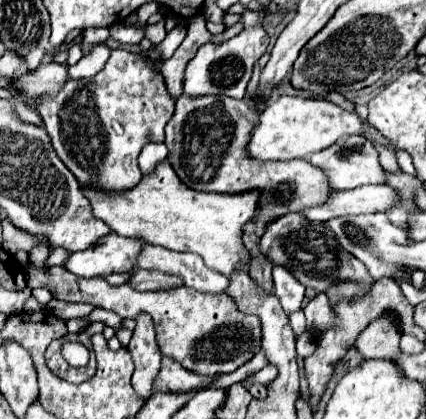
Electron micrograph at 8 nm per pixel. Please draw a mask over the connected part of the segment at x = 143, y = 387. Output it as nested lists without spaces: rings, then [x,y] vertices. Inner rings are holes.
[[[140,313],[136,317],[136,329],[134,335],[126,347],[134,359],[134,377],[132,377],[132,387],[140,393],[140,397],[148,397],[156,379],[156,373],[160,371],[160,361],[162,353],[160,347],[156,345],[156,333],[154,333],[154,323],[148,313]]]

